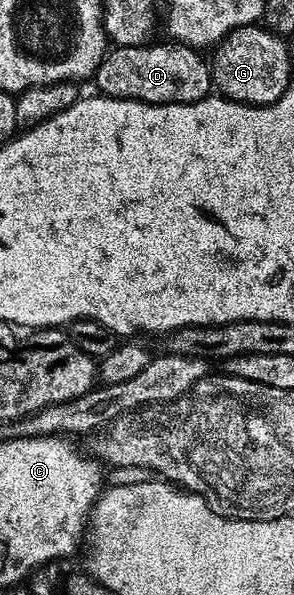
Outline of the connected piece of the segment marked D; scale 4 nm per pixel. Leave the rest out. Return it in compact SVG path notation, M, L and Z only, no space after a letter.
M176 42L153 43L110 47L95 73L96 91L116 100L141 100L144 104L194 104L210 95L214 87L211 64L198 49Z

